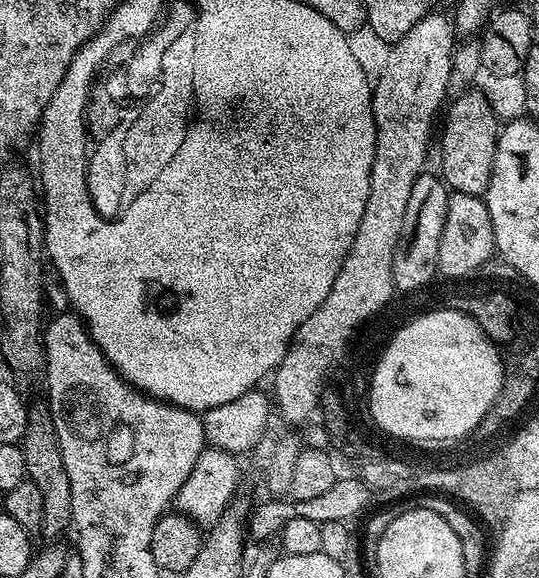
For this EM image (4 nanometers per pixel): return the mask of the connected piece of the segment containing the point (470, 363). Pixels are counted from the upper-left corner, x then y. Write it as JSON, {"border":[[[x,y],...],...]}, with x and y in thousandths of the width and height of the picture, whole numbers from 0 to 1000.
{"border":[[[816,531],[800,543],[785,547],[783,552],[774,552],[768,562],[748,566],[740,578],[729,580],[720,597],[711,599],[681,676],[686,720],[694,725],[698,739],[720,758],[729,756],[740,763],[750,756],[852,756],[852,749],[866,749],[866,742],[874,742],[874,735],[881,735],[881,728],[889,728],[889,715],[911,713],[911,704],[924,690],[931,673],[937,625],[931,616],[926,619],[924,609],[928,611],[928,606],[918,592],[909,590],[900,580],[900,573],[892,573],[892,566],[885,566],[879,552],[865,548],[861,542],[852,542],[848,536],[829,536]]]}

